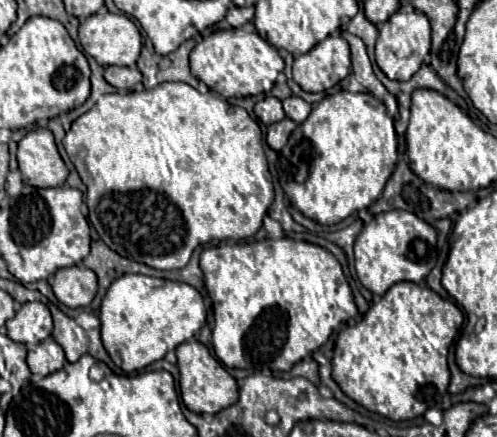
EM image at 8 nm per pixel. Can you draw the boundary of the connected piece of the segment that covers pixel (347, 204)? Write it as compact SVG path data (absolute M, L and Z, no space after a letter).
M340 90L340 92L336 92L336 94L330 94L330 96L322 98L322 100L312 108L310 116L308 116L302 124L298 124L296 130L290 134L290 140L288 140L286 148L282 150L282 156L280 156L280 184L282 184L282 188L284 188L284 192L286 192L288 200L290 200L290 204L294 204L304 216L308 216L308 218L314 220L314 222L320 222L320 224L328 224L328 226L330 226L330 224L338 224L340 220L348 218L352 212L358 212L358 210L370 206L370 204L382 194L384 184L386 184L386 180L390 178L390 174L392 174L392 170L394 170L394 166L396 166L396 156L398 156L398 150L396 150L394 120L388 116L386 106L384 106L380 100L376 100L372 94L368 94L368 92L354 94L354 92Z

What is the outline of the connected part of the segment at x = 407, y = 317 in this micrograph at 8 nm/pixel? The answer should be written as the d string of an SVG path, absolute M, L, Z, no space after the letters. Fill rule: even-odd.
M414 282L394 284L352 326L338 332L332 378L342 392L370 412L390 420L410 420L428 408L440 406L448 392L448 348L456 342L465 315L454 302L444 300L428 286Z

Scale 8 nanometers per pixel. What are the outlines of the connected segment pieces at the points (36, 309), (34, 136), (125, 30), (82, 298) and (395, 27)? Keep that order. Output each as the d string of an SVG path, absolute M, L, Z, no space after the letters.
M26 302L20 306L16 316L6 322L6 328L14 342L38 344L50 336L52 316L42 302Z
M34 128L18 142L18 166L22 180L36 188L62 186L68 178L68 168L48 128Z
M106 8L98 10L96 14L88 16L82 24L80 24L80 44L84 48L86 54L90 54L100 66L136 66L136 60L140 56L140 48L142 48L142 36L140 30L136 28L136 24L122 14L112 14Z
M70 266L70 268L60 268L52 280L50 280L54 296L70 306L70 308L80 308L88 306L92 298L96 296L96 276L88 268L82 266Z
M398 10L380 28L380 36L376 42L376 62L390 80L410 80L418 72L428 52L430 52L430 22L422 12Z

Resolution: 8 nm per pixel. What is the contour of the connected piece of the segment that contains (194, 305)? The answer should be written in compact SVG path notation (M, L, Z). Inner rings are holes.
M124 274L114 280L100 304L100 336L112 362L124 372L136 372L162 360L166 352L190 340L206 322L202 294L186 284L146 274Z

